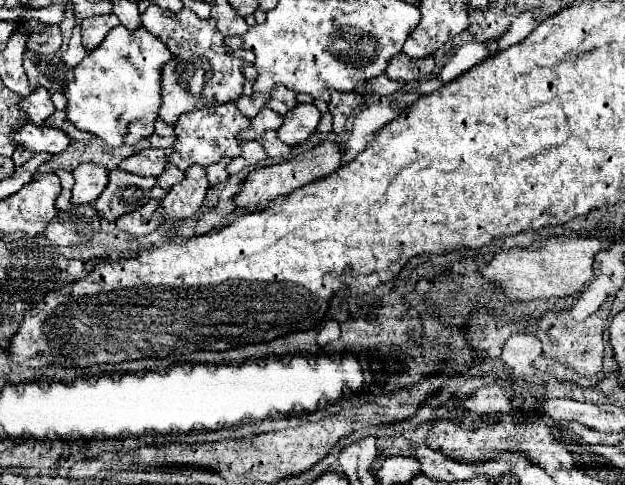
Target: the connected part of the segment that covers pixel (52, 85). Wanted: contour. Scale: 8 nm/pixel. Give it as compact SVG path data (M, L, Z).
M41 55L39 57L23 57L25 73L29 75L29 87L45 87L49 93L63 91L65 83L73 81L73 67L65 65L57 55Z

